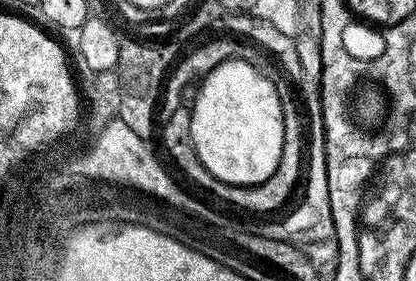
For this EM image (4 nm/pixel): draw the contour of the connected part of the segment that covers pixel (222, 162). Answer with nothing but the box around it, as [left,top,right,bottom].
[190,58,284,186]

